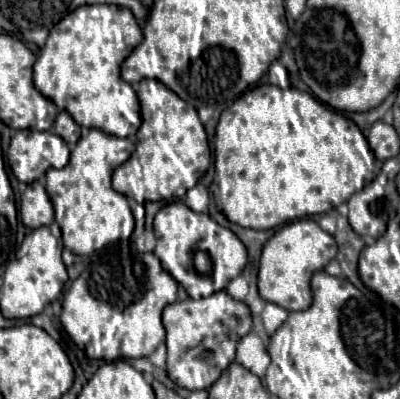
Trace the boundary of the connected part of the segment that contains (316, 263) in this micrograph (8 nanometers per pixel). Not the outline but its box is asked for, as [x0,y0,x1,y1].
[259,220,337,312]

